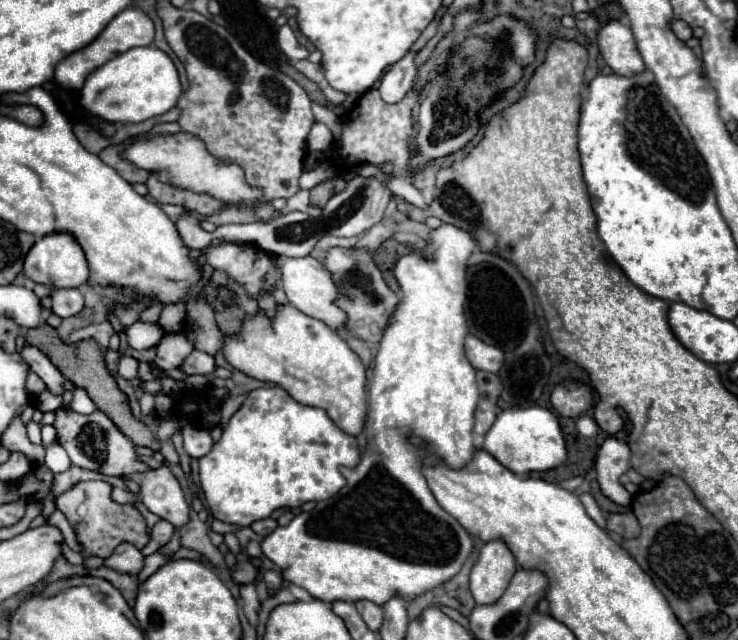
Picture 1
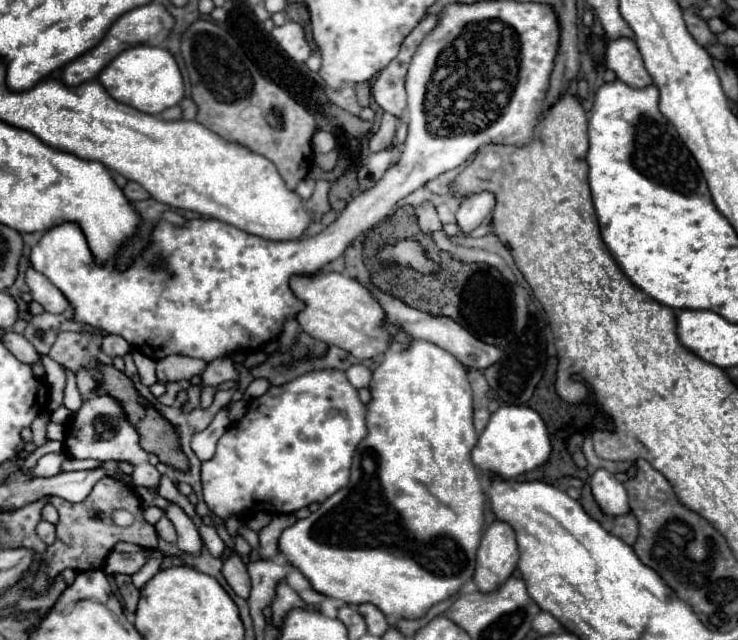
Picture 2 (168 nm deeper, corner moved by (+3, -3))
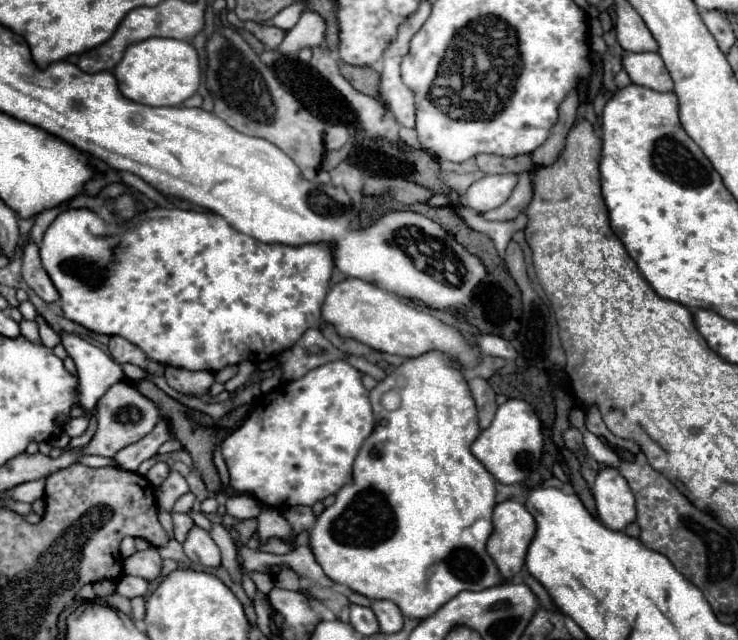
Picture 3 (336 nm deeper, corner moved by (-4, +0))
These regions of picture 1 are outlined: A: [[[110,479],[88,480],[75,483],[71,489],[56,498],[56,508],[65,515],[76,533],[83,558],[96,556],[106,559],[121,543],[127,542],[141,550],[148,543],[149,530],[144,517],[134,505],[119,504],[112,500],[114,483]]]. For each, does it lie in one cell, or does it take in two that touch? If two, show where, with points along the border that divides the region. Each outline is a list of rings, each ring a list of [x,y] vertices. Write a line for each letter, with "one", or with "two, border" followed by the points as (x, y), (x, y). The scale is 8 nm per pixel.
A: one

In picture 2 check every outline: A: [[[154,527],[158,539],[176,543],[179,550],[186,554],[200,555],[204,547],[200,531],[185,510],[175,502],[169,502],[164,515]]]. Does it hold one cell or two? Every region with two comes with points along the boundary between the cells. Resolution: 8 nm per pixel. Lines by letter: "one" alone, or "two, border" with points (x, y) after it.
A: two, border (164, 515), (174, 527), (176, 542)

